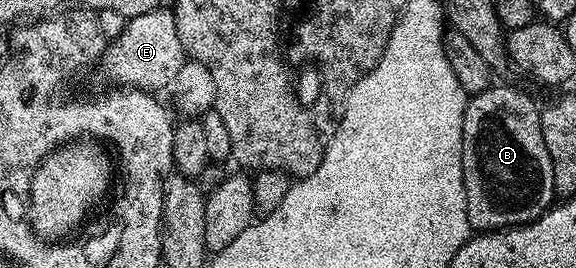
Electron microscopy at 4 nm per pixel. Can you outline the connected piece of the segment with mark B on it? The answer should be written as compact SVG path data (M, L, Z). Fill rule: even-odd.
M491 84L466 102L462 128L462 174L470 228L474 231L527 225L555 204L552 159L544 147L542 114L522 89Z

